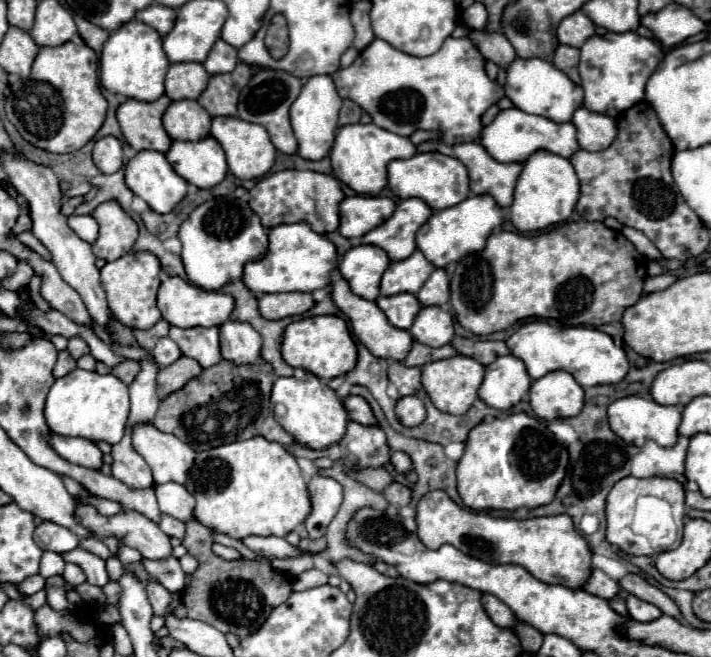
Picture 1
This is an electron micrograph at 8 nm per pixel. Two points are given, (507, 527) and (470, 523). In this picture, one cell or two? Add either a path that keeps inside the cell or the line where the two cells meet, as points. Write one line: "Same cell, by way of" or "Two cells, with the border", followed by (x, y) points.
Same cell, by way of (488, 526)

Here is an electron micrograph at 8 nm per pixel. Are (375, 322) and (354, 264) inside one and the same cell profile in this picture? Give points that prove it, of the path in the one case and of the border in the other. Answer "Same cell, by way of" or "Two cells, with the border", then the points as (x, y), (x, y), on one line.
Two cells, with the border (342, 279), (345, 279), (349, 283), (351, 290), (355, 294), (357, 294), (357, 296), (361, 296), (361, 298), (365, 298), (365, 300), (376, 301)

